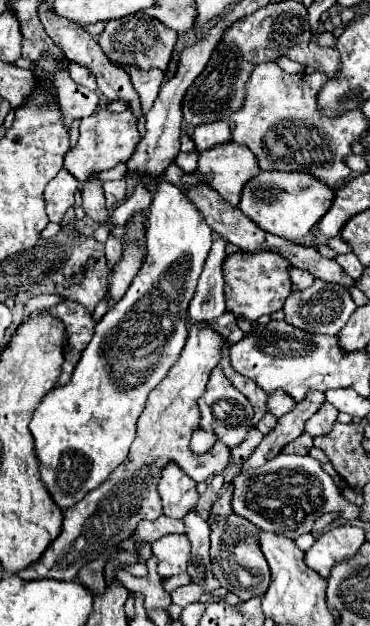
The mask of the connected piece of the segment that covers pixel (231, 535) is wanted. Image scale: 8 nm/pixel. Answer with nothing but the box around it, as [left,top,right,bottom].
[211,515,269,601]

